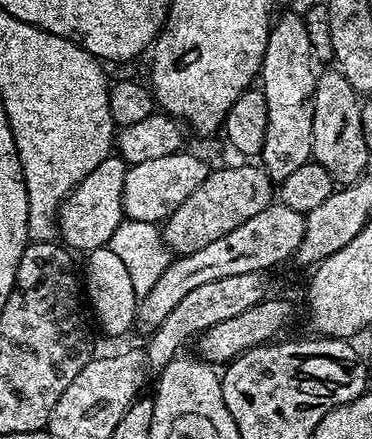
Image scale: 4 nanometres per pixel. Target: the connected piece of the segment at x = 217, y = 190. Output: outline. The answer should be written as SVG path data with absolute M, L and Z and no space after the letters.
M237 162L234 168L216 168L208 178L163 221L165 245L170 253L177 256L195 254L203 246L231 234L235 226L243 226L247 218L255 218L274 199L275 184L269 179L268 172L253 162Z

